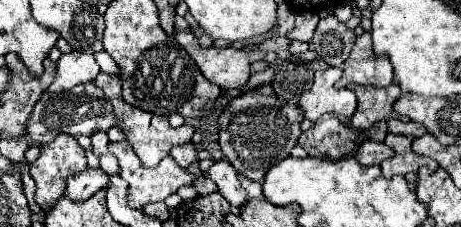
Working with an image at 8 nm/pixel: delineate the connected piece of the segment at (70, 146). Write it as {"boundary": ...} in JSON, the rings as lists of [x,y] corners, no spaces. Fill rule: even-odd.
{"boundary":[[[59,134],[51,144],[45,144],[39,158],[29,166],[31,178],[37,184],[35,204],[41,210],[55,206],[55,202],[65,196],[67,178],[85,168],[85,150],[73,136]]]}

